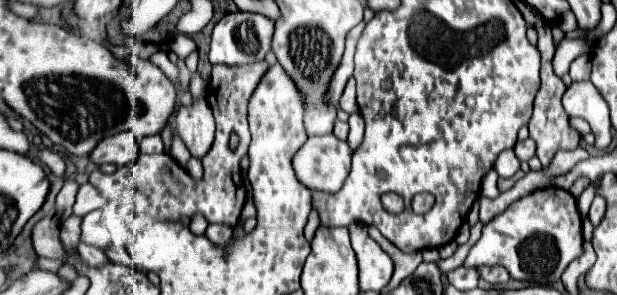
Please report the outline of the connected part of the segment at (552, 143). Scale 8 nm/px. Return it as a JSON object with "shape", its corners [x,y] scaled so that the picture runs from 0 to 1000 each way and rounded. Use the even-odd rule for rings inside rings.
{"shape":[[[874,68],[867,81],[867,102],[870,102],[870,122],[874,122],[870,169],[877,176],[877,298],[867,325],[867,373],[864,373],[864,393],[857,407],[857,461],[870,488],[870,529],[880,556],[880,569],[887,569],[893,556],[900,515],[929,508],[929,502],[938,495],[938,454],[922,434],[922,393],[916,386],[916,373],[909,359],[909,325],[919,298],[909,278],[909,264],[896,251],[896,231],[893,231],[893,203],[896,203],[896,183],[900,183],[900,156],[896,156],[896,136],[893,136],[893,95],[890,95],[887,75]]]}

